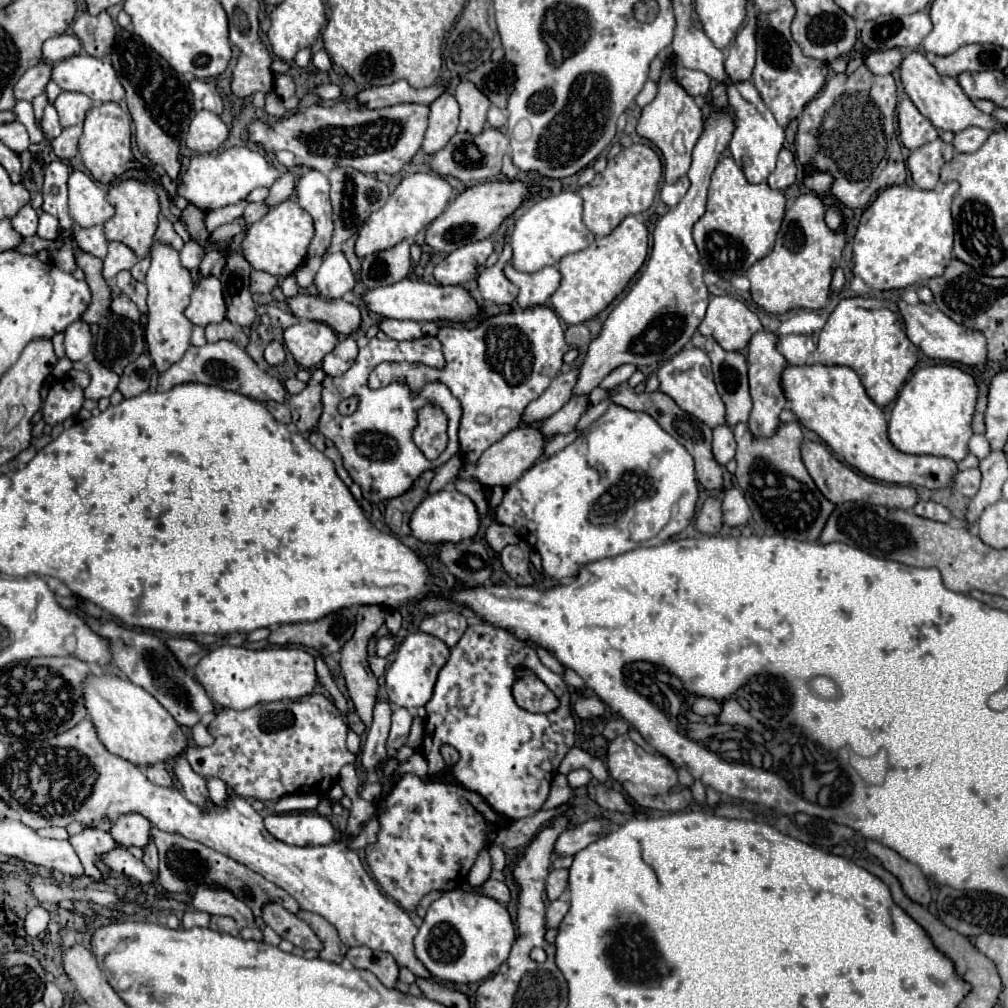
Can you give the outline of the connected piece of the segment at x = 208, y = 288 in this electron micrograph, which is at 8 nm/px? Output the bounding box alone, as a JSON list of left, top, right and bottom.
[186,276,226,328]

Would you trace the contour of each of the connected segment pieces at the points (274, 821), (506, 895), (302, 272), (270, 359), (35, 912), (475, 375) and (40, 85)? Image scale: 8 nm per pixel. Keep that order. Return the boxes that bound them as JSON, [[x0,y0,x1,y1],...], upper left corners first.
[[264,814,334,846],[476,880,512,906],[294,256,322,290],[264,340,286,366],[24,906,50,936],[370,306,570,464],[14,62,52,102]]

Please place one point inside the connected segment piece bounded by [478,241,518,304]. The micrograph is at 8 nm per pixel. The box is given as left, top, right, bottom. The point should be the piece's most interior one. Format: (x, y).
(494, 286)

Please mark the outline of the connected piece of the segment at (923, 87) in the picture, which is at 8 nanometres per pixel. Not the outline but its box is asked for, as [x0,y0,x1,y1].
[900,50,1004,132]

